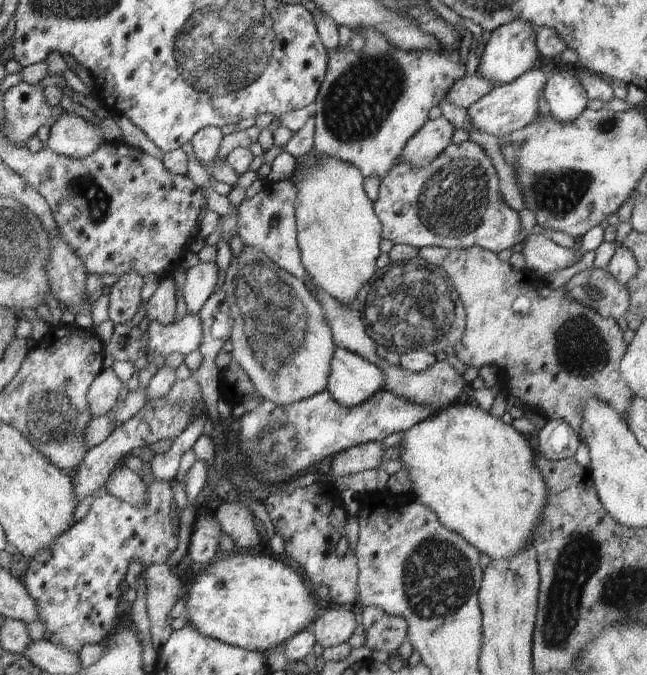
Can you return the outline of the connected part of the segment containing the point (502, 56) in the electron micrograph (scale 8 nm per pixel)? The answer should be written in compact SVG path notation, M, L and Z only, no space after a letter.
M515 20L493 30L490 33L490 39L485 43L475 74L485 78L489 83L494 83L494 86L498 86L511 83L532 69L539 55L535 45L536 29L533 23Z

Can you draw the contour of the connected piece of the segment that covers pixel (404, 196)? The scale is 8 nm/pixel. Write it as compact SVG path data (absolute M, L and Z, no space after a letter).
M470 140L461 144L450 143L428 166L415 169L408 163L394 165L379 184L379 195L373 209L380 220L382 238L394 245L444 247L465 249L476 245L494 254L512 248L525 239L528 231L522 228L518 213L500 196L496 169L479 144Z

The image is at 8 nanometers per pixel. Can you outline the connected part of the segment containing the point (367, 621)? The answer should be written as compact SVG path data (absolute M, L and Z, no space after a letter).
M364 607L362 626L371 650L382 650L390 655L396 653L402 642L407 640L407 620L384 612L380 607Z

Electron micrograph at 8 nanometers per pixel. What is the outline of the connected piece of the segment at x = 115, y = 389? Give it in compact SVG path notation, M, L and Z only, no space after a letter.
M104 368L86 393L87 407L92 418L108 414L118 404L117 396L122 387L126 387L126 384L118 379L112 368Z

